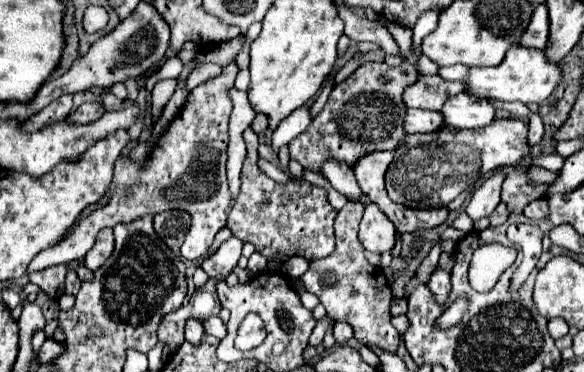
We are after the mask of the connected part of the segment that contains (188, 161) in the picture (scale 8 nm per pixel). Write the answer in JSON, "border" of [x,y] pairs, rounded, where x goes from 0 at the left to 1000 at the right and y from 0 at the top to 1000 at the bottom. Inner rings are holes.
{"border":[[[397,167],[384,183],[384,194],[342,231],[336,231],[329,242],[329,253],[322,258],[312,301],[305,317],[298,317],[298,328],[284,344],[284,355],[274,366],[274,376],[267,382],[257,425],[247,441],[233,441],[226,430],[202,430],[195,446],[195,484],[202,495],[202,505],[195,511],[188,543],[171,559],[161,565],[144,597],[137,597],[137,608],[113,640],[106,645],[99,661],[79,667],[75,677],[62,683],[58,699],[48,710],[48,737],[62,731],[62,726],[75,726],[82,715],[96,715],[96,710],[116,710],[130,694],[147,688],[147,677],[158,667],[164,629],[175,613],[195,613],[202,597],[226,597],[233,586],[243,586],[247,575],[271,575],[281,570],[288,559],[312,559],[318,570],[325,570],[329,581],[329,613],[315,640],[312,656],[312,688],[325,704],[346,699],[349,688],[356,688],[356,672],[366,651],[366,634],[377,613],[387,608],[387,565],[394,554],[394,516],[390,516],[390,478],[387,478],[387,392],[390,392],[390,312],[397,296],[397,269],[390,263],[390,237],[397,237],[401,210],[408,199],[408,177]],[[233,489],[243,489],[243,500],[233,500]],[[216,505],[223,505],[229,516],[229,527],[216,527]]]}

